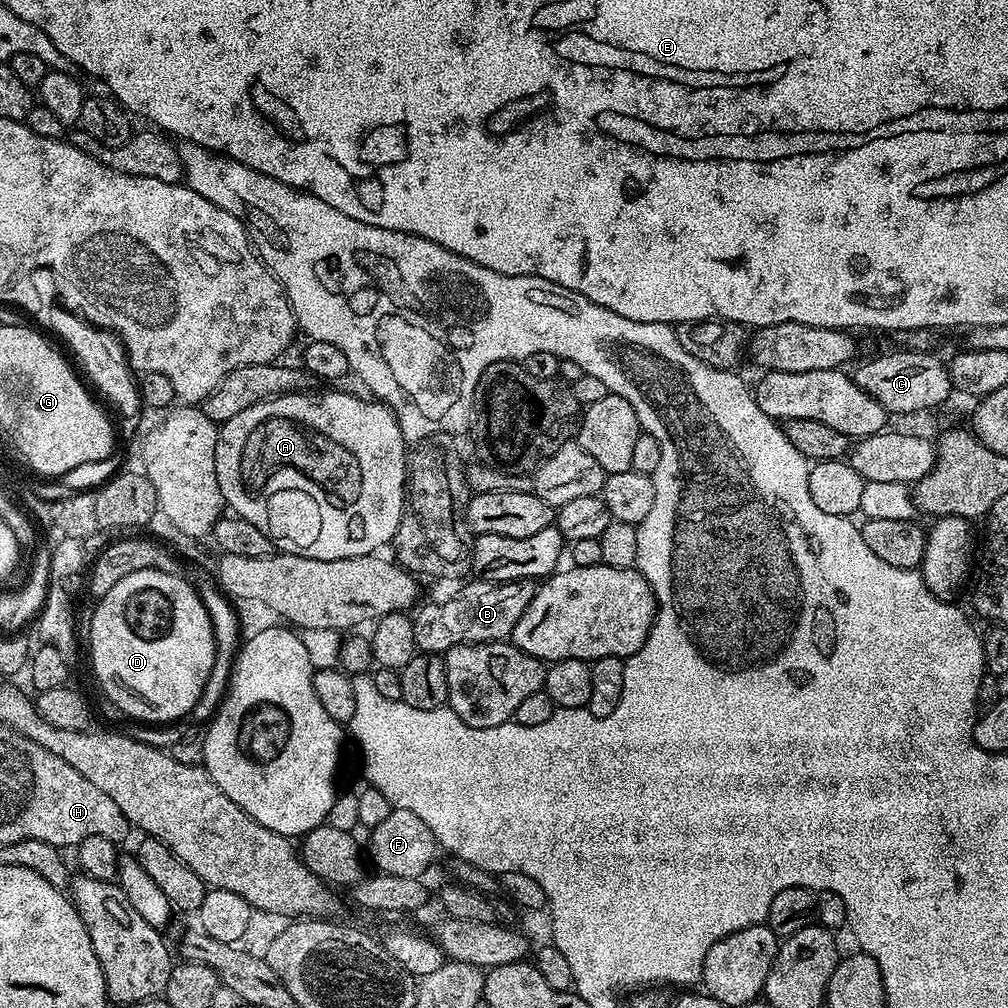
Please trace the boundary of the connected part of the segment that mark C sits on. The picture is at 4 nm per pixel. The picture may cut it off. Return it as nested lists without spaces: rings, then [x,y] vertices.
[[[903,350],[904,352],[888,352],[885,356],[876,356],[873,360],[868,360],[865,364],[857,363],[856,372],[851,373],[853,382],[862,386],[870,398],[874,398],[890,414],[896,412],[900,416],[908,416],[911,412],[924,412],[927,408],[936,408],[939,404],[944,404],[948,400],[948,395],[953,395],[954,389],[950,382],[948,365],[942,359],[931,356],[933,353],[928,350]]]

